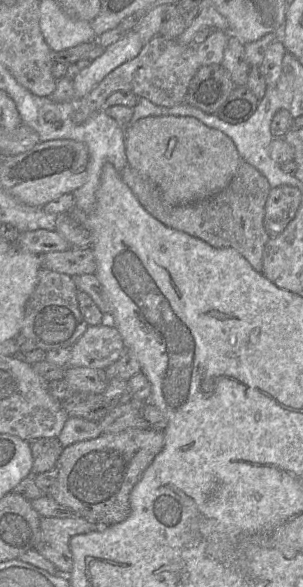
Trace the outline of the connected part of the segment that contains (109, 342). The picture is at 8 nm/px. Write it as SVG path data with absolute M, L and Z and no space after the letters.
M111 322L89 326L72 346L68 365L105 370L120 358L124 348L124 340Z

